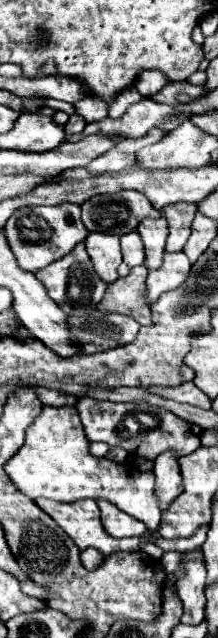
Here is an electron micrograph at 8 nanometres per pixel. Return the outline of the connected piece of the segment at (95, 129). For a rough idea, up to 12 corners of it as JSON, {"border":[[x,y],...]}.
{"border":[[150,99],[130,105],[120,119],[88,123],[80,141],[90,133],[138,139],[150,127],[172,117],[176,109]]}

